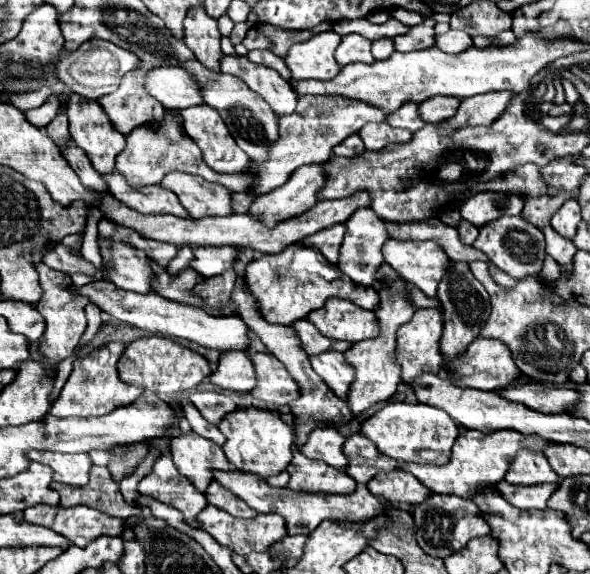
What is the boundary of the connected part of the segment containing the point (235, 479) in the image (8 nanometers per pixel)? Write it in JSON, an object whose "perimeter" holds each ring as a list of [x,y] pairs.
{"perimeter":[[[215,471],[215,481],[227,487],[231,493],[239,495],[257,513],[279,513],[287,523],[289,535],[309,535],[317,529],[317,525],[323,519],[367,521],[381,515],[389,507],[389,501],[383,501],[381,497],[371,495],[365,485],[359,485],[357,491],[351,495],[323,495],[323,493],[291,491],[287,487],[271,487],[265,479],[259,479],[257,475],[247,475],[241,471]]]}

